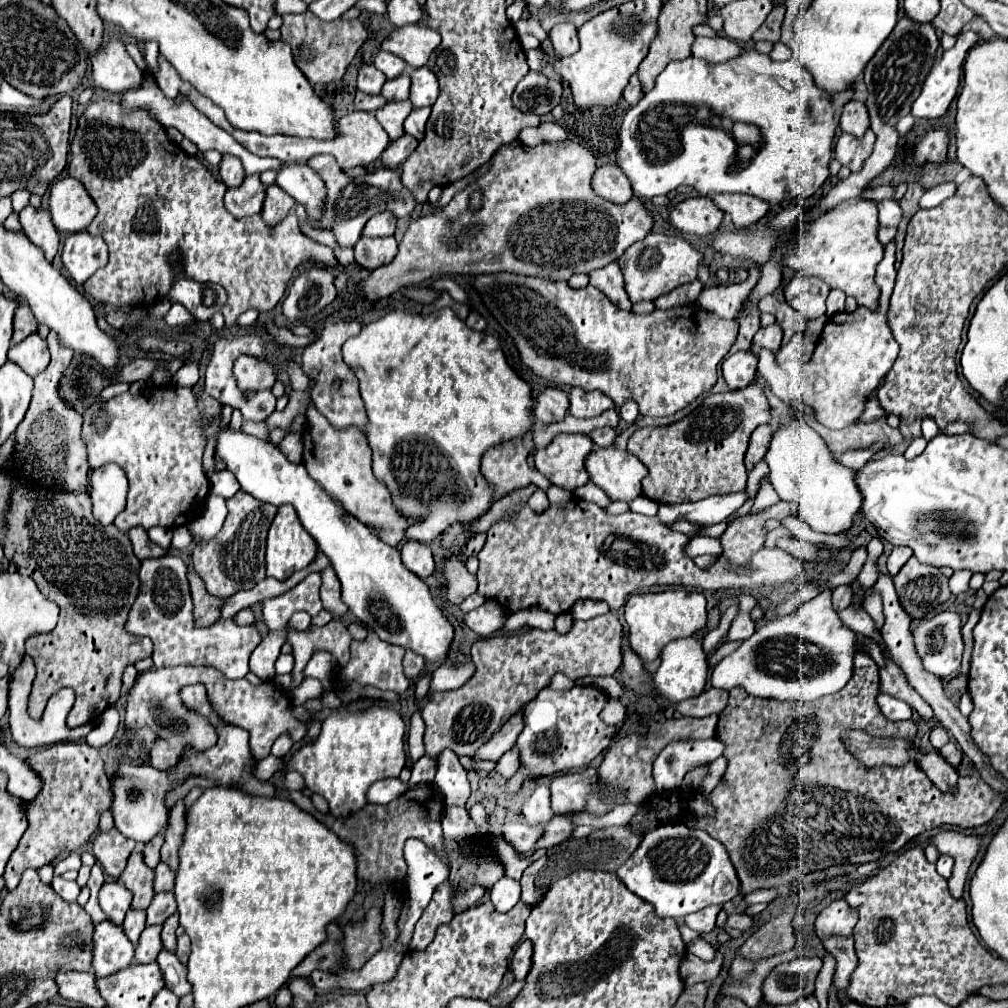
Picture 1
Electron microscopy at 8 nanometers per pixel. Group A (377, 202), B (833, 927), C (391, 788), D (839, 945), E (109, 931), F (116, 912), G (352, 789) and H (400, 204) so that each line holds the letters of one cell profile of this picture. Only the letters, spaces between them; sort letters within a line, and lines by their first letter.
A H
B
C
D
E
F
G

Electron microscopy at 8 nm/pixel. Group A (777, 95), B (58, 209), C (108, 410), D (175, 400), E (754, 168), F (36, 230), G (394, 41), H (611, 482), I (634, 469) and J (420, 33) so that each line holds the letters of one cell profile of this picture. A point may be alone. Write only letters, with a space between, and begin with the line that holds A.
A E
B
C D
F
G J
H I

